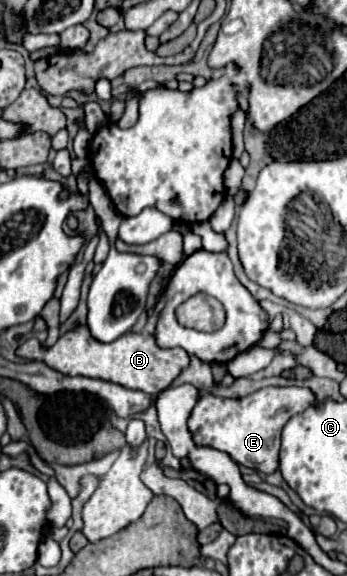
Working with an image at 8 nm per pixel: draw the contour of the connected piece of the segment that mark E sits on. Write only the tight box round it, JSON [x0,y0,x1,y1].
[188,386,314,474]

